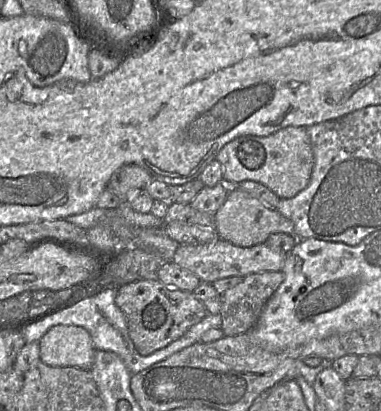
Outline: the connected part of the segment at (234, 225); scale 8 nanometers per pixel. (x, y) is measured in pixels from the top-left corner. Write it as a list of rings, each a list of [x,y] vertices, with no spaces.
[[[230,186],[225,202],[215,214],[215,230],[219,238],[240,247],[265,243],[269,236],[276,232],[295,235],[294,224],[291,220],[249,193]]]

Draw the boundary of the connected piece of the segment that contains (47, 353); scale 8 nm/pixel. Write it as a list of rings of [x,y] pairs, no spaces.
[[[76,325],[50,328],[39,341],[40,361],[54,367],[90,370],[95,348],[89,332]]]

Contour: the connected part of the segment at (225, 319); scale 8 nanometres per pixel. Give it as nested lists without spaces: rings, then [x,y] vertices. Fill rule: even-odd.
[[[265,271],[249,274],[234,287],[221,294],[221,329],[226,336],[235,336],[253,329],[268,299],[284,280],[284,272]]]

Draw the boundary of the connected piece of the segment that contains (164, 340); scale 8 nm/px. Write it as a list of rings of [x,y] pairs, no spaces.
[[[144,279],[117,287],[115,303],[126,318],[136,350],[143,356],[165,348],[210,313],[192,292],[168,287],[158,279]]]

